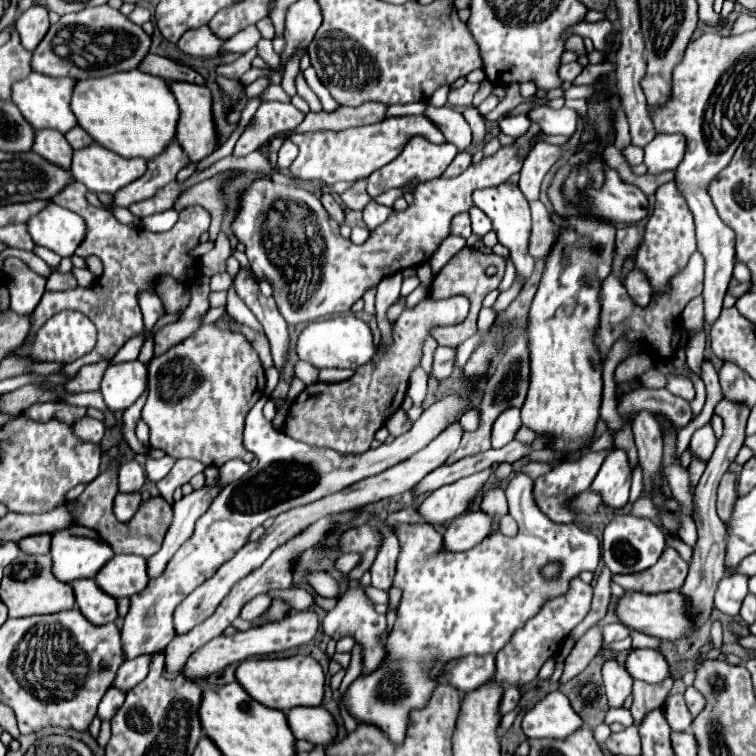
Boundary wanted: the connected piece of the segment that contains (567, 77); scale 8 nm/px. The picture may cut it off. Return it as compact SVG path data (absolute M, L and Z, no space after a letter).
M570 62L570 64L560 66L558 76L560 76L560 80L564 80L564 82L572 82L580 72L582 72L582 66L580 66L578 62Z

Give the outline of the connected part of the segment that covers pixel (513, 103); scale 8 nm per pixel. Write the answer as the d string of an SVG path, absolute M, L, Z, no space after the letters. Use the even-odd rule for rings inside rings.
M509 84L503 88L505 91L505 97L492 112L485 116L489 121L498 121L501 119L503 113L512 111L518 105L525 102L531 102L536 98L535 96L529 99L522 98L519 93L518 84Z

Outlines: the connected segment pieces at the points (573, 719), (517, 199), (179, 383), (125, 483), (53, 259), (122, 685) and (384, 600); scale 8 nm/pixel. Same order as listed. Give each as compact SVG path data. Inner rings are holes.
M554 690L524 714L522 730L528 738L566 740L582 724L582 718L574 712L568 698L560 690Z
M500 184L494 188L480 188L472 194L474 206L478 206L490 220L492 230L498 234L498 242L510 250L510 260L516 266L516 274L522 276L524 284L530 280L534 270L534 258L528 254L528 232L530 232L530 208L516 184Z
M212 324L210 326L200 326L192 336L188 336L180 344L172 346L164 354L160 354L158 358L154 356L150 360L150 364L148 364L148 374L150 374L150 388L147 400L142 408L142 420L150 428L150 444L152 444L152 448L160 448L160 450L164 450L166 454L170 454L174 458L196 458L204 466L216 466L216 468L222 466L224 462L232 460L232 458L240 458L240 460L244 460L248 464L256 458L252 452L248 452L244 448L242 436L244 436L244 418L252 410L252 406L260 400L260 392L264 390L264 368L260 364L260 358L256 356L256 350L248 344L248 340L242 334L236 334L236 332L220 332L218 328L212 328Z
M138 460L126 462L118 472L118 492L124 492L124 494L140 492L144 482L146 482L146 474Z
M36 246L36 248L34 248L34 254L38 254L48 266L56 266L56 264L60 264L60 256L54 254L52 250L44 248L44 246Z
M140 656L140 658L134 658L134 660L126 660L118 668L112 686L122 690L122 692L130 692L136 684L140 684L146 678L148 662L150 662L150 656Z
M366 586L364 592L366 592L366 596L368 596L374 604L388 604L388 594L386 594L386 592L382 592L382 590L374 588L374 586Z

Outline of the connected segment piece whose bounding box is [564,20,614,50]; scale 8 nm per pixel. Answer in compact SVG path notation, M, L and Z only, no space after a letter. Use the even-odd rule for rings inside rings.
M600 20L600 22L578 22L572 28L564 30L564 36L572 36L578 34L582 38L590 38L596 46L596 50L604 50L604 36L608 36L608 32L614 32L612 22L608 20Z

